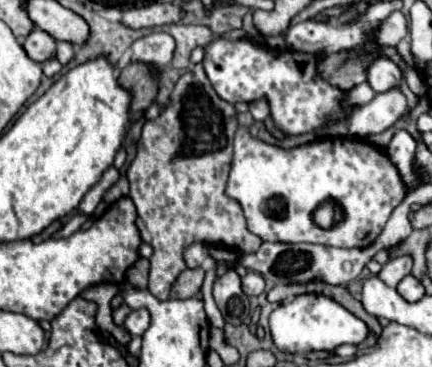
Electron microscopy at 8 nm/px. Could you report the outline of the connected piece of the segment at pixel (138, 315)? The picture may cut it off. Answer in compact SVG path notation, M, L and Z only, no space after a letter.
M135 309L127 315L125 319L125 329L131 333L131 335L143 335L145 329L149 327L149 311L147 309Z

